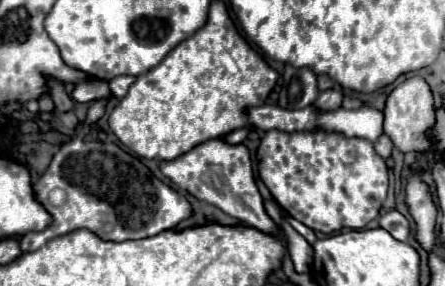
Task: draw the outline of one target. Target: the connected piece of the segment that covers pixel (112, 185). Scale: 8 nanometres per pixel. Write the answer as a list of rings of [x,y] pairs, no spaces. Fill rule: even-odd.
[[[82,139],[64,143],[40,181],[34,183],[34,191],[54,221],[44,231],[22,235],[20,247],[24,253],[76,229],[88,229],[108,241],[152,237],[176,227],[192,213],[184,195],[156,179],[138,157],[120,151],[114,143],[84,143]]]

